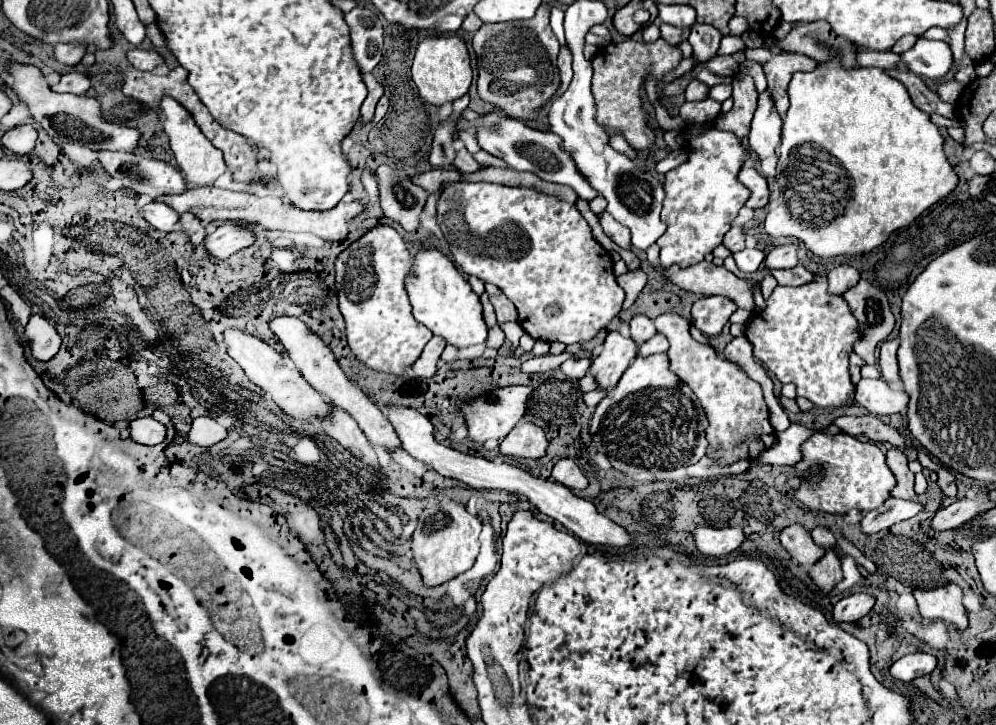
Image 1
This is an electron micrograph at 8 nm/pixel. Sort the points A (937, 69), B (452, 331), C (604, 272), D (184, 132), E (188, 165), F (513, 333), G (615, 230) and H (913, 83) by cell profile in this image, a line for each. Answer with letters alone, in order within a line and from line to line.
A
B
C
D E
F
G
H

